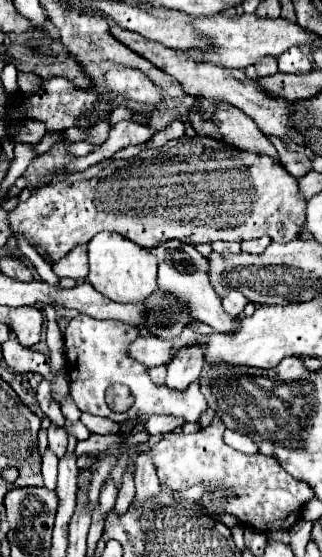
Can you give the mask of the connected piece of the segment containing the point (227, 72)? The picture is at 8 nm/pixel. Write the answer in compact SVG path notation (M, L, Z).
M111 26L111 36L117 38L121 44L125 44L127 48L131 48L133 52L137 52L139 56L147 58L151 64L155 64L157 68L161 68L163 72L171 74L187 94L193 96L203 96L203 98L221 98L237 108L241 108L247 116L251 116L255 120L255 124L259 126L259 130L265 136L277 136L277 138L291 138L299 144L303 144L303 138L287 124L289 112L291 112L291 104L287 100L277 100L277 98L269 98L267 94L263 94L263 90L259 90L255 80L249 80L245 76L243 70L235 70L235 68L223 68L223 66L213 66L213 64L205 64L205 62L193 62L189 58L181 58L181 54L173 54L173 50L165 48L163 44L157 44L153 40L141 38L135 32L123 30L119 26Z

